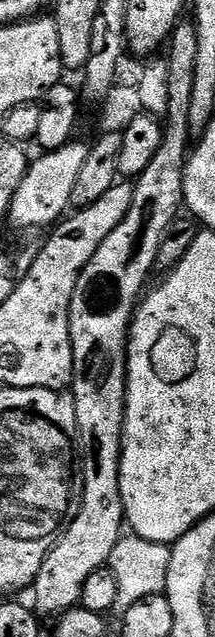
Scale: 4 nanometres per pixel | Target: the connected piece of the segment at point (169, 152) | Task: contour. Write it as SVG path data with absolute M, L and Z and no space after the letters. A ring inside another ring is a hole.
M192 22L177 23L167 40L168 47L169 111L163 116L161 148L155 157L151 157L151 165L136 176L131 207L123 221L111 229L107 241L95 249L95 257L91 257L73 283L69 337L73 362L71 394L77 426L75 463L79 468L79 502L49 548L39 573L33 578L32 606L41 617L56 617L62 611L78 606L83 581L108 564L109 554L123 535L125 510L117 484L117 462L121 460L121 430L125 420L125 360L129 325L139 296L146 290L149 270L157 267L163 229L167 229L172 219L178 218L180 211L177 210L183 207L183 172L187 162L185 135L190 134L188 113L195 75L195 53L198 52L197 30Z

